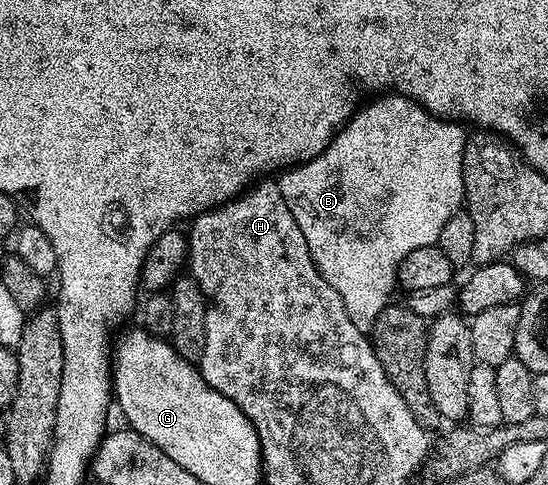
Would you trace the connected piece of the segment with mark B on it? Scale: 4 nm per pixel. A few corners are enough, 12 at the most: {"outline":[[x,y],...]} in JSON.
{"outline":[[381,93],[280,176],[372,332],[465,198],[460,122]]}

